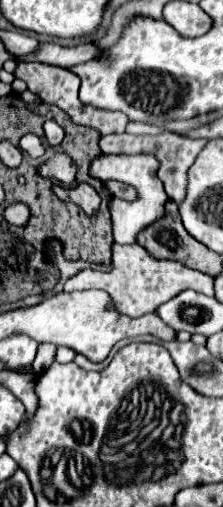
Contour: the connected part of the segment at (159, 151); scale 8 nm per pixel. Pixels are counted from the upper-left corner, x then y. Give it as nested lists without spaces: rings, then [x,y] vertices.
[[[161,132],[157,136],[135,136],[135,134],[115,134],[115,136],[101,136],[101,152],[105,154],[151,154],[159,160],[159,178],[165,186],[167,196],[181,204],[187,196],[187,170],[191,168],[191,164],[195,162],[197,154],[203,150],[203,146],[207,144],[205,138],[189,138],[183,134],[175,134],[175,132]]]

